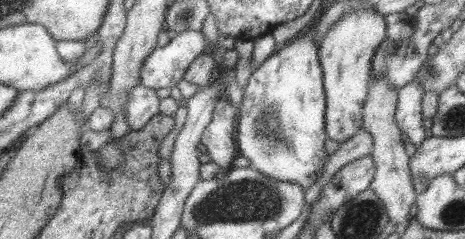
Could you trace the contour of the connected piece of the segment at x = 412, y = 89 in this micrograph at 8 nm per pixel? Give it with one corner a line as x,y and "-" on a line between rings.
411,83
398,89
394,121
401,134
405,134
417,148
425,138
425,129
421,125
421,99
423,91
419,83

